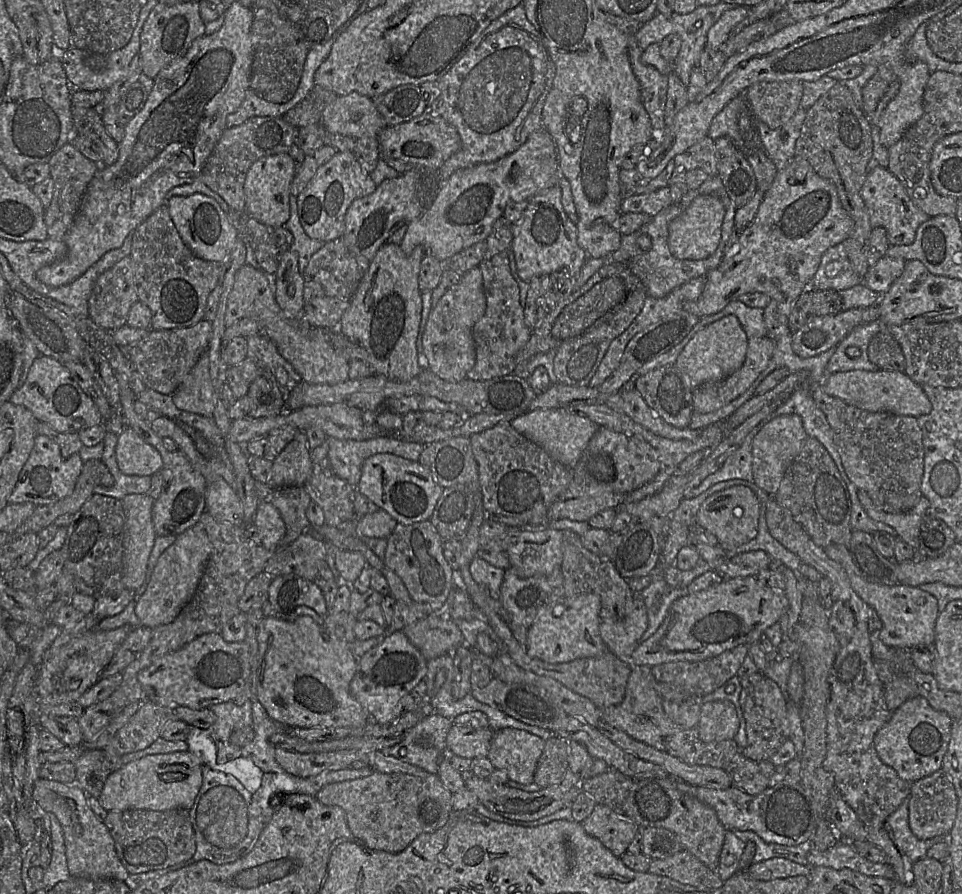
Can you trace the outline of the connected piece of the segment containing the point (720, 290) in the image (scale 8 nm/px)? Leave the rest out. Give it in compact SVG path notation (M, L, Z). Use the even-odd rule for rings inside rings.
M795 155L785 168L778 170L754 220L742 231L733 248L724 253L717 268L704 276L705 284L700 296L684 302L683 310L701 318L720 312L743 294L758 292L768 295L777 303L779 313L788 317L790 307L808 289L823 253L844 242L852 227L853 220L842 207L835 185L819 176L806 159Z

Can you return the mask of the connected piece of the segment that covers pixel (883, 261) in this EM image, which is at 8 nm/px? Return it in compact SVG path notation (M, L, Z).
M882 257L869 266L862 283L878 293L886 293L904 271L906 261L902 258Z

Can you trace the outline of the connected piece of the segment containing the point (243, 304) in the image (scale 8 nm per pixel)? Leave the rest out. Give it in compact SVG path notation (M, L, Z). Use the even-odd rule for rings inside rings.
M246 263L237 271L227 298L225 326L229 327L245 317L261 325L261 333L276 345L278 352L293 366L299 381L334 385L348 380L348 360L324 340L324 332L337 329L311 327L303 319L287 317L275 299L272 276Z

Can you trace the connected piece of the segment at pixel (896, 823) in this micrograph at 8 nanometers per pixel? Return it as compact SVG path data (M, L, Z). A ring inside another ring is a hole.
M907 796L896 811L887 817L883 825L908 863L914 864L926 858L927 851L933 845L944 841L946 836L936 836L925 840L917 838L909 827L908 804Z

